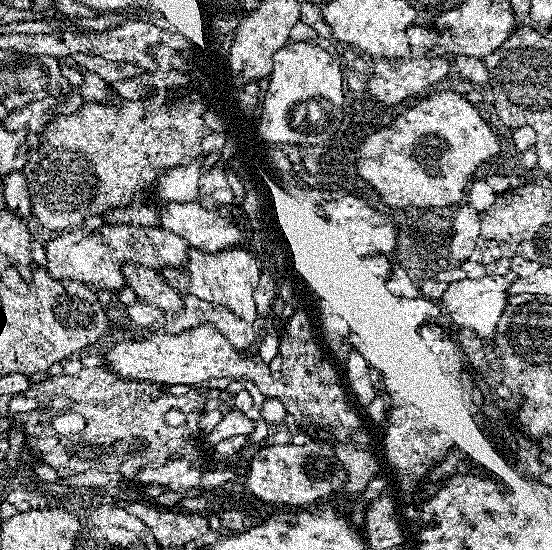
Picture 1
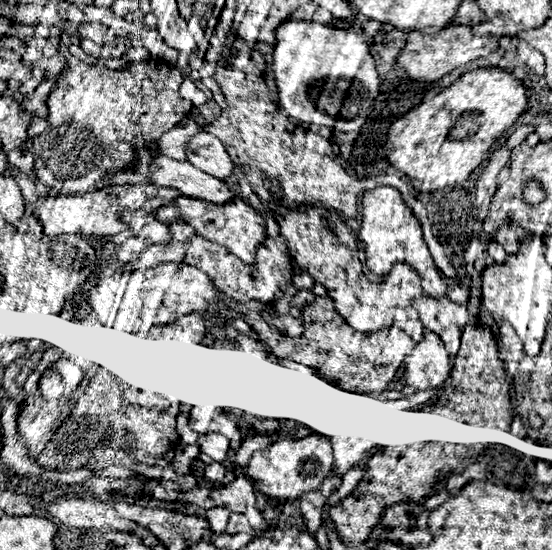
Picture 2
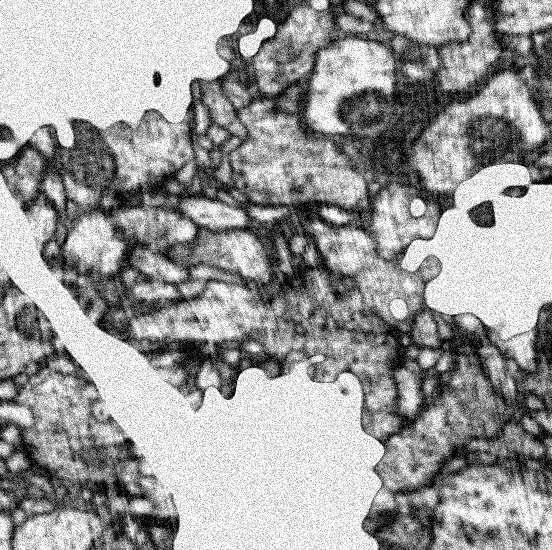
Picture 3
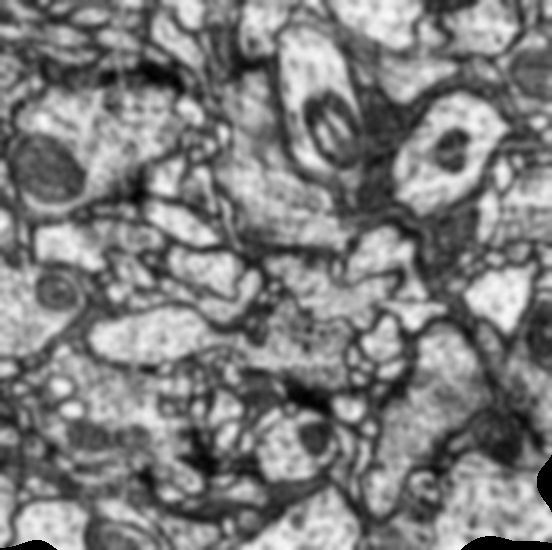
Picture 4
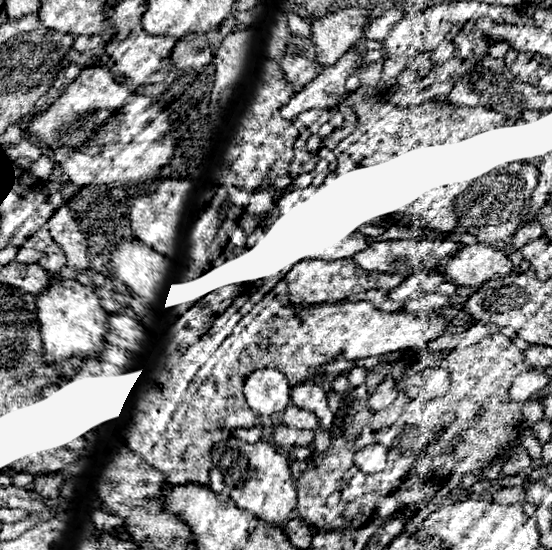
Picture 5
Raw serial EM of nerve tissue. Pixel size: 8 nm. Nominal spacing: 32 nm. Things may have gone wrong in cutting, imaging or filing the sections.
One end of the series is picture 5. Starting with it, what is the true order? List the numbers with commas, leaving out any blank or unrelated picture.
5, 3, 1, 4, 2

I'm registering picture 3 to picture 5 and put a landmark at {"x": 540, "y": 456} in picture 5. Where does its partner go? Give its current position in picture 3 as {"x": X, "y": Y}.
{"x": 8, "y": 470}

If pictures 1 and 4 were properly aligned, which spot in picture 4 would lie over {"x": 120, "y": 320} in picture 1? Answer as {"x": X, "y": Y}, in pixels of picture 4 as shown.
{"x": 98, "y": 300}

